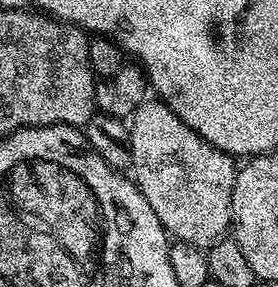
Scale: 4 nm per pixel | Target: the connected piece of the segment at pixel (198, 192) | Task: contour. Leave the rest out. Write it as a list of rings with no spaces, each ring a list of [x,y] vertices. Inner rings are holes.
[[[147,101],[129,120],[132,145],[132,178],[162,226],[175,240],[209,248],[231,226],[230,198],[234,192],[236,163],[197,135],[161,101]]]

